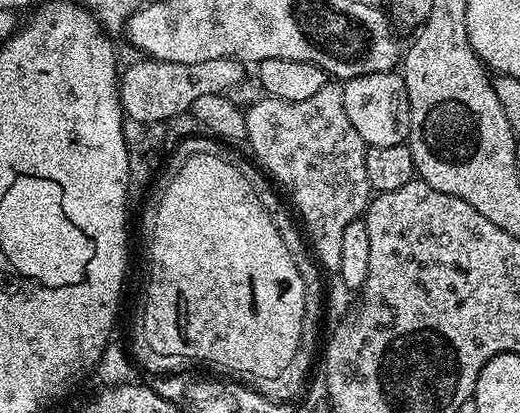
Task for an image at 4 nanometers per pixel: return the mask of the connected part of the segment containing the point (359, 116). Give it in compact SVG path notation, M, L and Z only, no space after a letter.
M401 72L373 73L354 77L342 85L344 91L344 111L348 111L348 120L352 127L360 131L360 139L366 141L367 146L392 147L401 145L409 135L409 101L408 91L405 90L405 79Z

